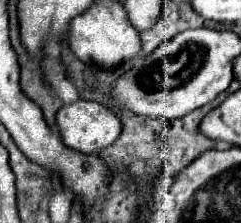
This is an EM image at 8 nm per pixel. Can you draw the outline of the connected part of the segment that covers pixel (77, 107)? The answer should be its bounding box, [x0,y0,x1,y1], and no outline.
[55,99,123,153]

